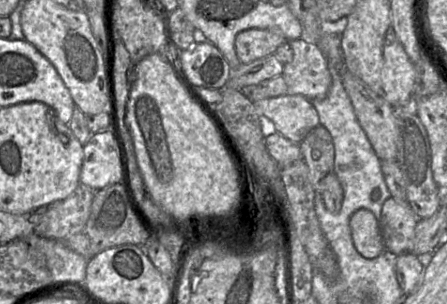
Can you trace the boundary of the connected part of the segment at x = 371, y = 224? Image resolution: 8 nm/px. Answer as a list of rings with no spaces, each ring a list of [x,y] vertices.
[[[357,210],[351,216],[349,225],[353,244],[361,256],[373,259],[385,250],[379,221],[370,210]]]

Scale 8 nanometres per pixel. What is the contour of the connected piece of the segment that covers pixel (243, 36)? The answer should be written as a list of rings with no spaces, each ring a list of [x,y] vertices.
[[[250,28],[239,32],[234,41],[235,51],[241,63],[274,54],[284,42],[289,42],[281,32],[268,29]]]

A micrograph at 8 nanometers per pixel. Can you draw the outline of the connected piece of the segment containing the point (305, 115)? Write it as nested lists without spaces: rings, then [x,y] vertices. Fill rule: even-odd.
[[[287,93],[252,102],[257,114],[268,119],[276,132],[297,144],[320,124],[317,110],[302,95]]]

